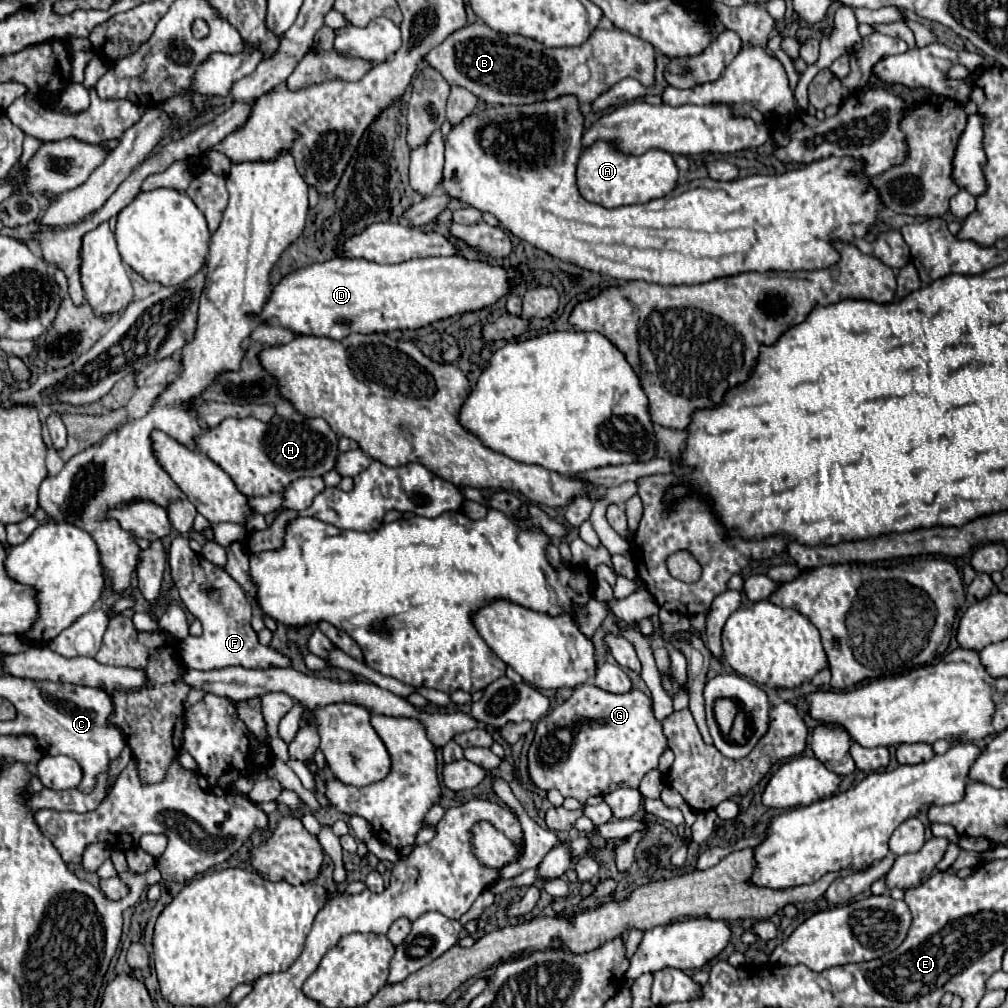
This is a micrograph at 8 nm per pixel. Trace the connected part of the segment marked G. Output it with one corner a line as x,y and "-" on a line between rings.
581,684
573,690
571,698
561,706
543,716
535,728
535,738
527,752
527,770
531,782
543,790
559,790
565,798
571,796
581,804
587,802
589,796
605,796
619,786
639,788
641,778
657,768
657,760
661,752
667,748
667,738
663,734
661,722
655,720
651,698
639,690
631,690
627,694
611,694
593,684

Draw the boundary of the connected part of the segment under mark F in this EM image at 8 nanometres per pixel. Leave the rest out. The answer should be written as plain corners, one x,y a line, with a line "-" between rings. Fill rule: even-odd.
177,536
169,548
169,566
173,584
179,590
179,596
187,610
201,622
203,634
199,638
183,638
179,644
179,654
187,668
195,670
213,670
227,666
243,668
289,668
291,660
263,646
257,640
257,632
251,628
251,600
243,588
225,572
223,566
215,566
201,554
195,554
189,548
189,540

